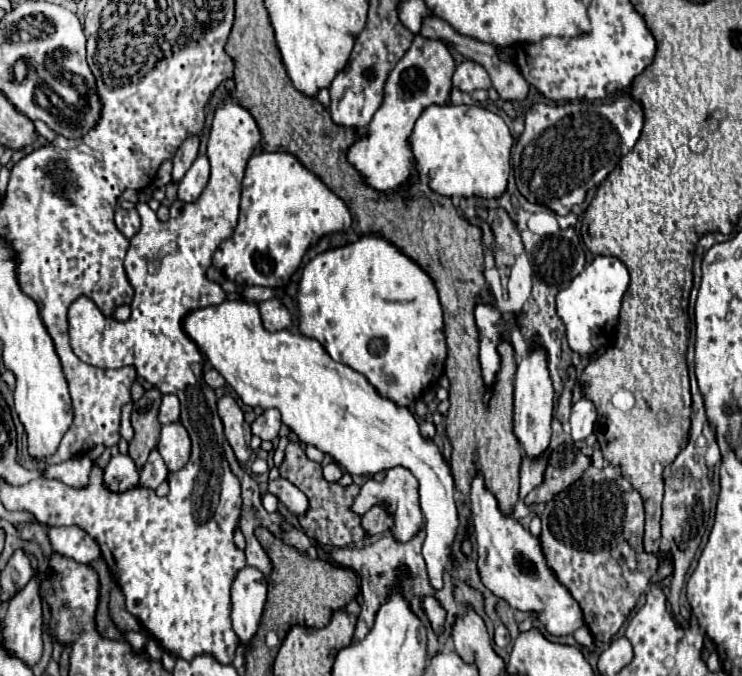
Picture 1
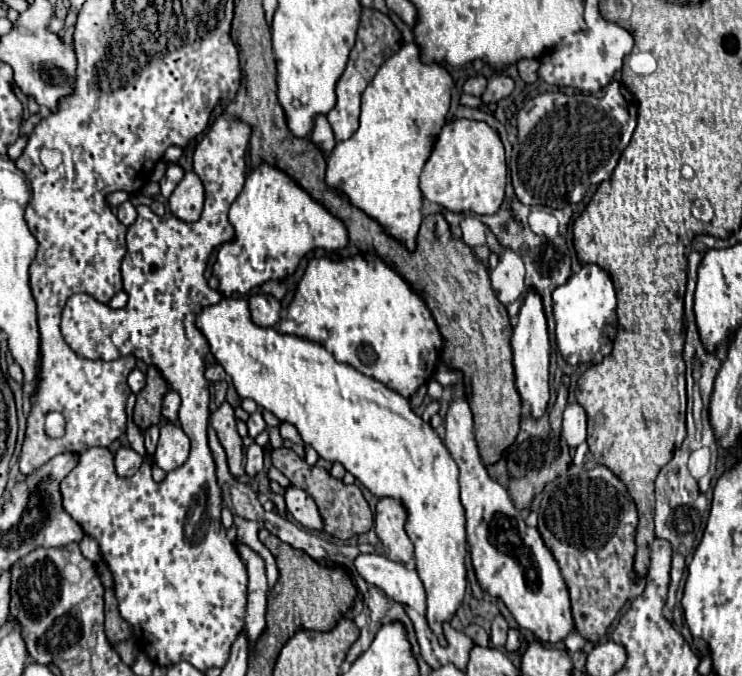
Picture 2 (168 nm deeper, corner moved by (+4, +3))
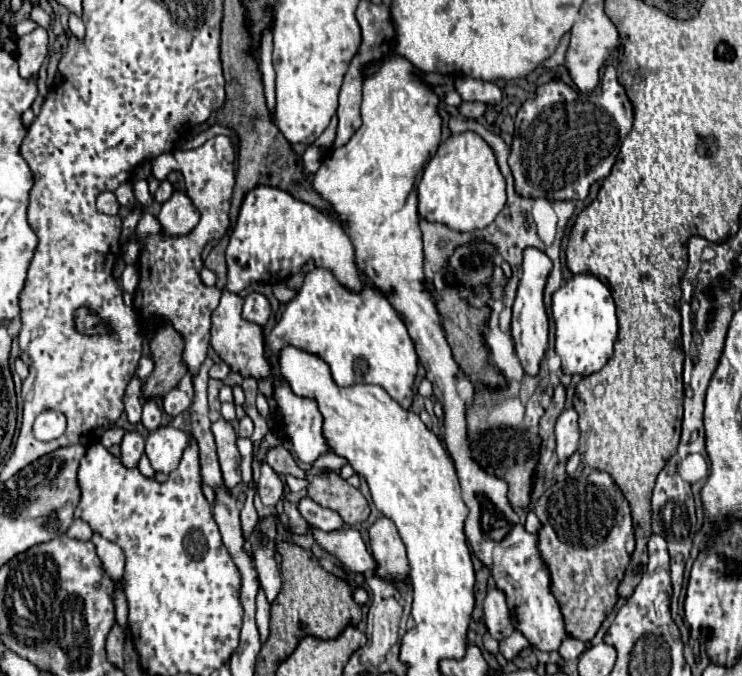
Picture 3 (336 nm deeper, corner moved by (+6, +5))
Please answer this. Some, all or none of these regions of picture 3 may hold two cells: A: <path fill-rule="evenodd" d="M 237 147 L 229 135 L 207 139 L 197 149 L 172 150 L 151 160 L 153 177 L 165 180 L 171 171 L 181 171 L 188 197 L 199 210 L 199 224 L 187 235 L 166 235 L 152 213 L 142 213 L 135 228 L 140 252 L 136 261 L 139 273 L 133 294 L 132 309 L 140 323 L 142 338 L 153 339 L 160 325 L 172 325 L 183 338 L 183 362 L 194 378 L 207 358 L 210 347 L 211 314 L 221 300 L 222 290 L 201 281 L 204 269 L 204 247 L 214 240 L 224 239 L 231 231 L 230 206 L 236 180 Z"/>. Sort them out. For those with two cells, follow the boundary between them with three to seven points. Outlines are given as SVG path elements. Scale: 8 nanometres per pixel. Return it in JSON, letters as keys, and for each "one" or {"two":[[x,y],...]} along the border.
{"A":"one"}

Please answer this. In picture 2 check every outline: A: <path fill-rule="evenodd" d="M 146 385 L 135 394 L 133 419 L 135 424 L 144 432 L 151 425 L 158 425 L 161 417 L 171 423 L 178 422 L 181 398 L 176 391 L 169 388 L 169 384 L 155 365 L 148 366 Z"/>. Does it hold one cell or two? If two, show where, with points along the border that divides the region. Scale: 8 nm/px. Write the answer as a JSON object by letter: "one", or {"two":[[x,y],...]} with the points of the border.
{"A":{"two":[[170,390],[162,398],[160,409],[162,416]]}}

